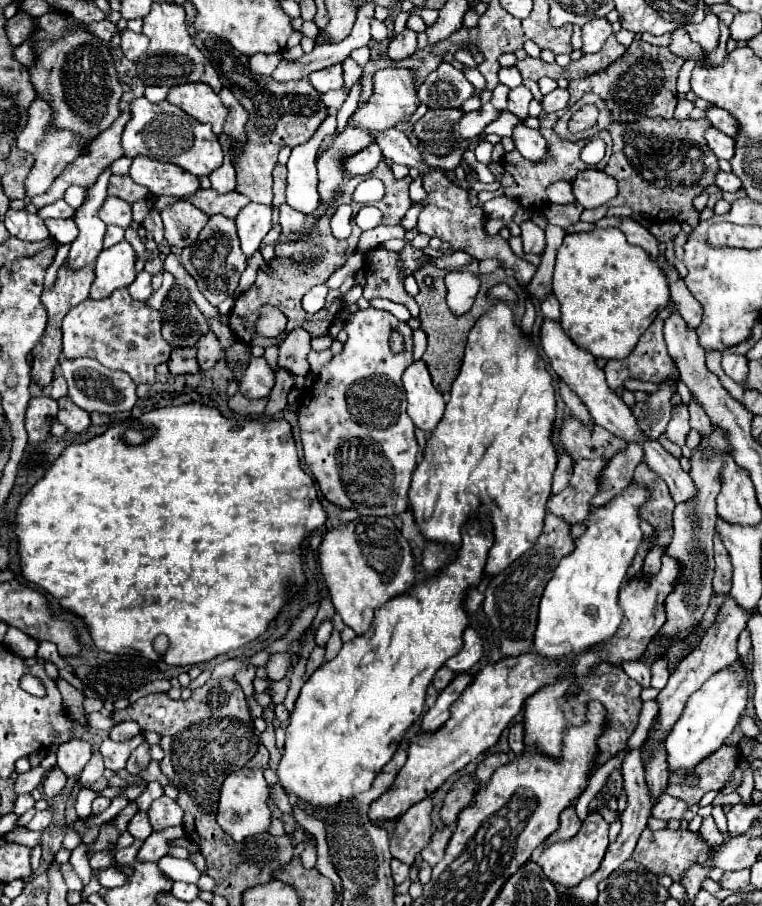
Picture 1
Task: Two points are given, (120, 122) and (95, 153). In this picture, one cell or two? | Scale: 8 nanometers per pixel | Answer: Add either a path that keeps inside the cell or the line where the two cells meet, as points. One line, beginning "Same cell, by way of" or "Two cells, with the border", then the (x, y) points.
Same cell, by way of (110, 138)

